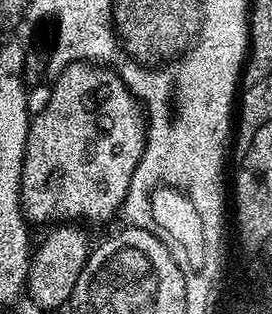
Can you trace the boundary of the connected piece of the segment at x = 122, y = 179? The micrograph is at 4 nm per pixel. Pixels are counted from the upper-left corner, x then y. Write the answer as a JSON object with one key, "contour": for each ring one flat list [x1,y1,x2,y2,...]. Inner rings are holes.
{"contour":[[72,63,56,72,54,79,49,100,29,121,21,170,21,210,33,225,54,221,105,223,122,210,131,177,145,152,147,116,143,104,129,92,120,75,104,65]]}

